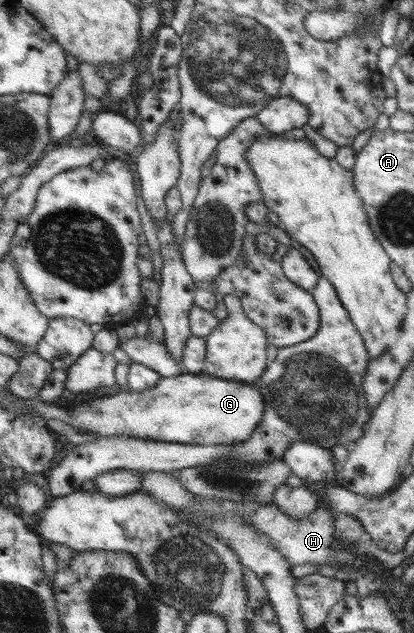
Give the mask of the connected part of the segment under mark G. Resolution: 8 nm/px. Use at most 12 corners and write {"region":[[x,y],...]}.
{"region":[[207,373],[63,407],[69,424],[193,445],[235,445],[262,391]]}

